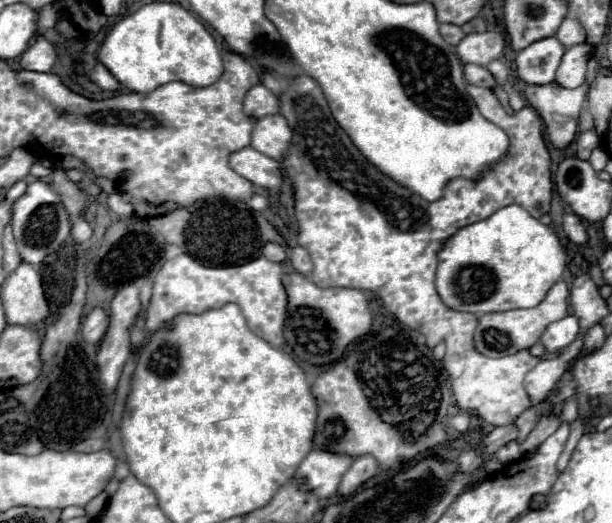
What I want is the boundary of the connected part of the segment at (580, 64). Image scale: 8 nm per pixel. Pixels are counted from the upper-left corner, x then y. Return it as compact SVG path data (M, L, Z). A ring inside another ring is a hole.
M589 43L573 45L565 51L561 65L557 69L557 83L565 89L577 89L585 83L585 71L587 71L587 61L589 53L593 47Z

